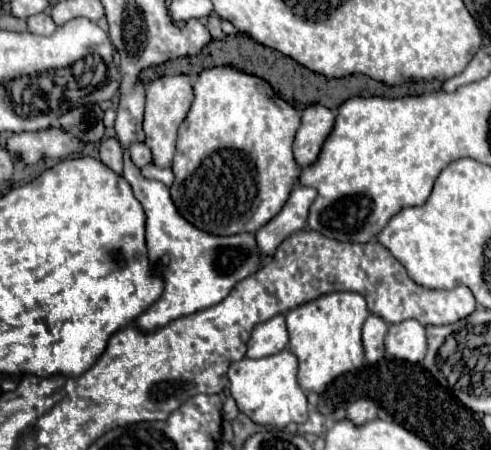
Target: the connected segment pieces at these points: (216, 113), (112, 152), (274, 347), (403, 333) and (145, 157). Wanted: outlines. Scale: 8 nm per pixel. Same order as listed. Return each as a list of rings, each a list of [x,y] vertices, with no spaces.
[[[213,67],[203,71],[193,85],[195,97],[189,115],[179,127],[177,153],[173,159],[175,181],[169,187],[171,199],[183,219],[211,235],[257,231],[281,211],[299,177],[291,145],[301,119],[297,111],[283,111],[277,97],[269,97],[253,83],[253,77],[233,67]]]
[[[103,139],[101,147],[99,147],[99,153],[101,153],[99,159],[101,159],[103,165],[107,165],[117,175],[123,173],[123,149],[121,149],[119,141],[115,141],[115,139]]]
[[[277,315],[265,323],[259,323],[253,329],[251,339],[247,343],[247,357],[261,359],[267,355],[275,355],[283,351],[287,343],[289,343],[289,335],[285,327],[285,317]]]
[[[415,319],[389,325],[387,337],[385,337],[385,351],[395,359],[419,363],[427,351],[425,327]]]
[[[133,143],[129,149],[129,157],[137,167],[145,167],[151,163],[151,151],[143,143]]]

